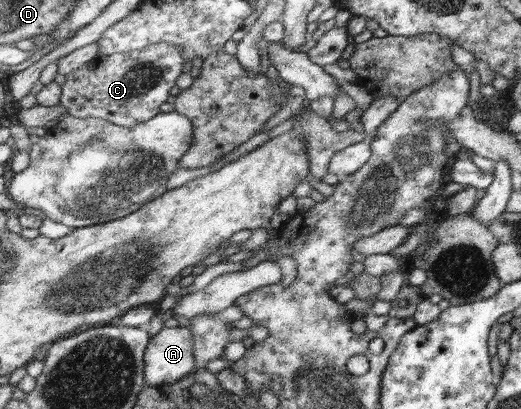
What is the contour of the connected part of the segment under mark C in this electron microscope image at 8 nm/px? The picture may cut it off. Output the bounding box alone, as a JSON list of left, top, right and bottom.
[59,42,184,127]

